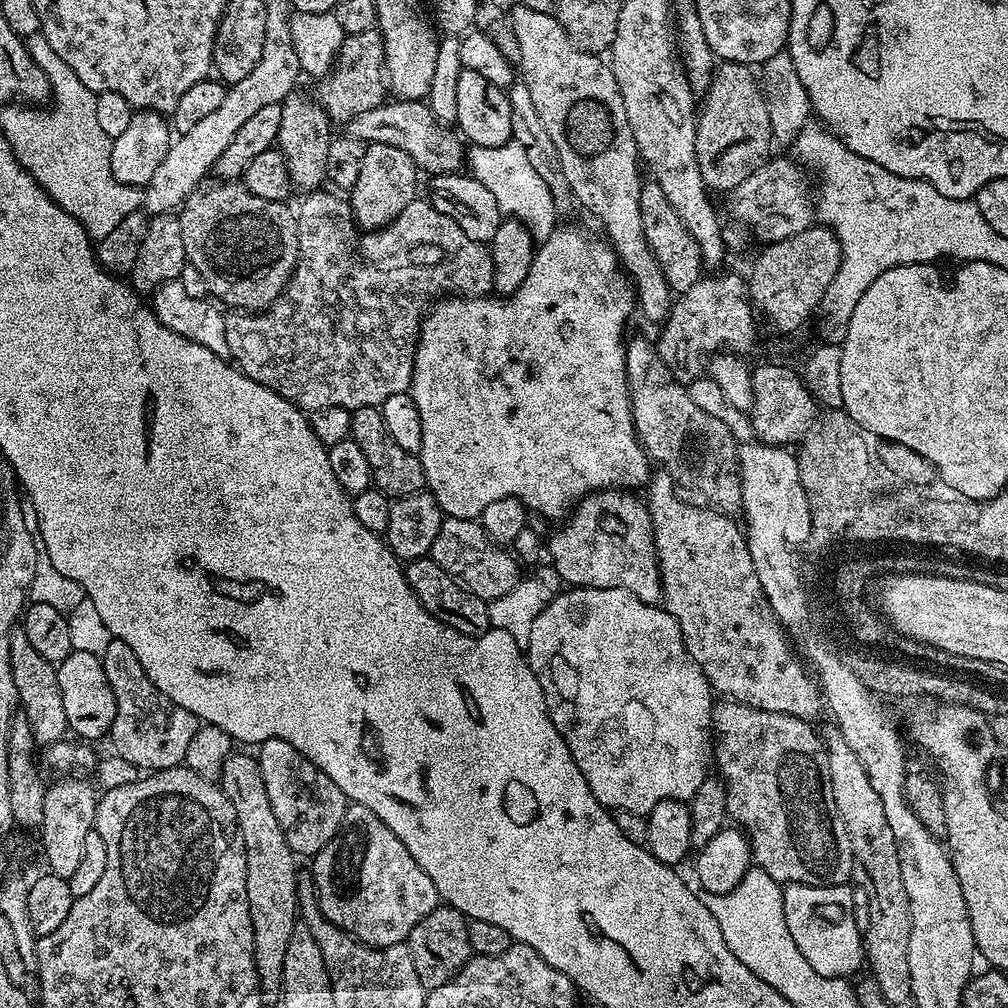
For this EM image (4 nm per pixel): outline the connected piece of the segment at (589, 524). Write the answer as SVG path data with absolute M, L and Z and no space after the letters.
M602 488L589 492L559 525L561 528L552 537L547 537L546 556L550 561L550 567L558 570L565 585L573 588L617 588L634 594L634 598L642 602L659 605L662 593L660 564L656 560L654 526L648 513L647 503L643 499L635 500L632 496L635 495L631 491L619 488Z

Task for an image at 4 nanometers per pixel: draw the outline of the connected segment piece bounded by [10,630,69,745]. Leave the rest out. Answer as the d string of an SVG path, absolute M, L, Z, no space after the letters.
M16 630L10 638L10 670L22 715L28 719L34 734L42 738L45 745L56 743L69 731L66 709L62 707L62 690L58 690L57 665L42 658L42 654L30 646L30 638L26 638L23 630Z

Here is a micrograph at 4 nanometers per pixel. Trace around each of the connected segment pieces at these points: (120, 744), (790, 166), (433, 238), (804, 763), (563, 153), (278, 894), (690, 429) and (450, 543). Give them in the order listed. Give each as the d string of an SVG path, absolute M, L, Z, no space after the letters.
M112 639L100 661L106 670L106 682L110 682L110 690L114 690L116 713L110 741L116 747L113 748L115 755L132 762L140 770L181 767L198 727L196 716L178 706L178 702L170 702L170 698L150 682L146 670L142 670L142 662L134 658L134 650L130 650L126 642Z
M780 156L769 160L746 182L733 188L732 216L740 224L745 224L760 242L771 242L790 238L790 234L798 234L802 230L813 227L814 200L808 197L808 180L804 177L805 169L795 159Z
M317 190L307 193L300 204L300 212L295 213L298 226L298 260L296 269L288 280L288 286L282 295L277 298L270 307L262 312L246 313L232 310L225 315L225 332L228 343L228 353L241 372L245 372L254 382L274 390L282 398L289 400L301 410L313 412L322 406L342 406L346 409L361 408L362 406L379 406L390 398L390 394L402 394L412 387L412 375L414 374L414 358L416 357L416 343L420 340L420 322L426 312L426 305L432 298L444 298L449 294L461 296L487 296L493 291L493 258L491 249L482 243L474 242L462 234L462 226L454 222L454 218L446 218L427 199L417 198L411 200L384 228L377 228L374 232L361 231L356 227L356 221L352 218L352 206L343 195L335 191Z
M721 699L712 709L714 764L720 767L718 772L726 786L728 820L748 837L755 867L766 870L782 886L792 883L820 887L847 885L854 876L850 834L846 834L846 822L842 822L842 814L838 814L834 802L828 749L821 733L812 727L809 721L796 716Z
M517 3L511 9L510 15L514 34L518 37L519 75L520 72L524 75L521 76L522 83L526 90L530 90L530 98L538 110L538 118L542 118L542 126L546 126L546 134L550 134L550 142L554 142L558 150L562 174L570 186L575 203L579 207L581 204L590 215L596 216L597 222L604 227L603 235L612 245L616 259L634 289L634 300L639 311L641 308L648 320L667 320L668 311L672 309L674 293L666 282L642 230L642 161L632 137L630 122L626 118L626 105L622 103L622 94L618 90L611 63L604 61L603 64L599 55L576 47L576 43L568 37L566 30L553 14L538 14L538 10L526 10L526 6Z
M244 750L233 751L226 758L226 766L218 783L226 798L230 798L230 806L234 806L236 825L240 828L240 839L244 842L246 902L254 930L254 966L258 988L261 993L276 994L282 982L286 946L290 946L294 926L298 923L298 860L286 842L286 834L282 834L282 826L278 826L278 818L274 818L270 797L266 795L266 782L262 782L259 759L240 751Z
M640 336L629 339L624 357L628 394L632 401L632 424L649 461L656 463L657 460L660 463L657 465L670 474L677 489L693 501L725 514L735 513L742 502L738 441L726 422L710 418L706 410L696 405L687 387L677 382L667 364L660 361L651 339L643 340Z
M449 516L442 522L442 530L438 530L438 538L434 538L430 558L450 574L450 578L457 580L467 592L478 594L478 598L483 600L497 600L502 598L522 579L522 568L515 555L507 547L494 544L484 533L483 526L476 520L463 520L457 516Z

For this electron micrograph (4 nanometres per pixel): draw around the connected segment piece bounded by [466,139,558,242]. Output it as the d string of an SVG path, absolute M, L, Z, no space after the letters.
M511 139L502 146L469 147L466 152L466 164L471 175L475 176L478 182L482 182L482 186L486 186L490 194L494 194L494 202L498 202L505 217L523 220L533 241L542 242L556 231L558 213L554 206L554 198L550 198L550 186L546 186L546 182L542 182L542 174L538 174L538 170L530 166L526 150L522 150L516 140Z

